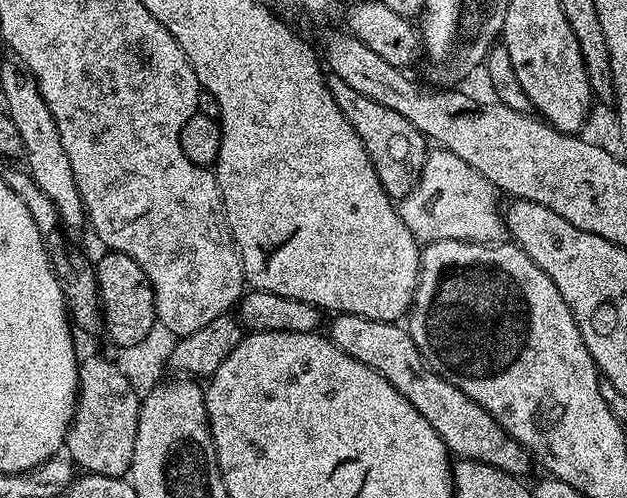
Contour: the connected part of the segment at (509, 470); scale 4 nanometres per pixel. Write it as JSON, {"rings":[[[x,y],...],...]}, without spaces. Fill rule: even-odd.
{"rings":[[[337,313],[333,318],[336,319],[332,322],[330,337],[335,346],[342,348],[346,356],[354,356],[354,360],[374,368],[374,372],[398,388],[398,392],[406,396],[406,400],[410,400],[410,404],[414,404],[414,408],[418,408],[426,420],[430,420],[430,428],[438,432],[446,448],[457,459],[485,462],[507,474],[524,476],[530,463],[530,455],[524,446],[510,437],[498,424],[498,420],[486,412],[486,408],[470,400],[466,392],[454,388],[454,384],[432,371],[403,325],[353,314]]]}

